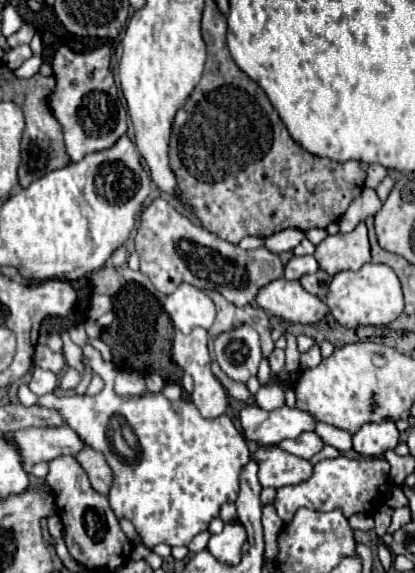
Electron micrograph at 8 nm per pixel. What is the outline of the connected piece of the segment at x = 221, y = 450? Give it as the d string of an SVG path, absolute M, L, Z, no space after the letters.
M110 375L104 389L98 395L72 395L56 397L52 393L34 395L26 383L18 385L18 401L24 407L42 405L58 409L66 423L80 435L80 439L92 449L106 455L114 471L114 483L110 489L110 507L116 517L132 521L142 543L154 549L160 543L166 545L188 545L200 531L208 529L208 523L218 517L218 509L226 501L234 501L238 495L238 475L240 469L250 461L250 451L246 439L234 427L228 415L218 419L202 419L192 401L180 399L170 401L162 393L144 393L140 397L120 397L114 393Z

